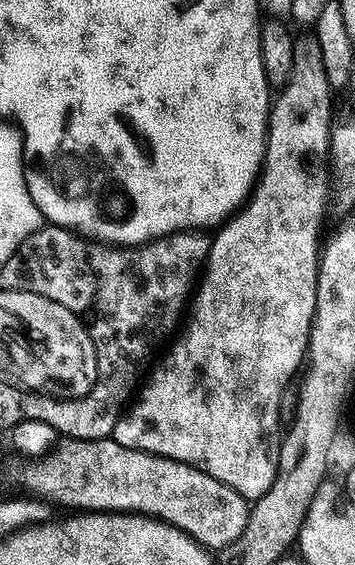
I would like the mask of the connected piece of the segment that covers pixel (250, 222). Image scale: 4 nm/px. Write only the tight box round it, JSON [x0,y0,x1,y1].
[111,31,334,502]

